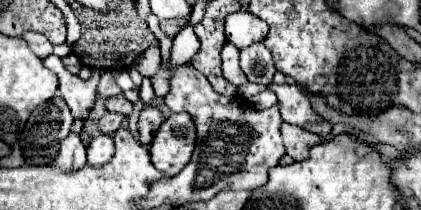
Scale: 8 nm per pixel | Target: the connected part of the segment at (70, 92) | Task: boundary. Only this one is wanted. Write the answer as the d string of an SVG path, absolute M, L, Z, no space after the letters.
M56 54L42 58L42 62L44 62L46 68L50 68L52 72L58 74L58 78L60 78L60 88L58 90L60 90L62 98L66 100L66 104L70 106L72 116L74 118L88 118L88 114L94 106L94 100L96 100L96 86L100 82L102 72L92 70L90 80L86 82L86 80L70 74L66 70L66 66L62 64L62 58L58 58Z

